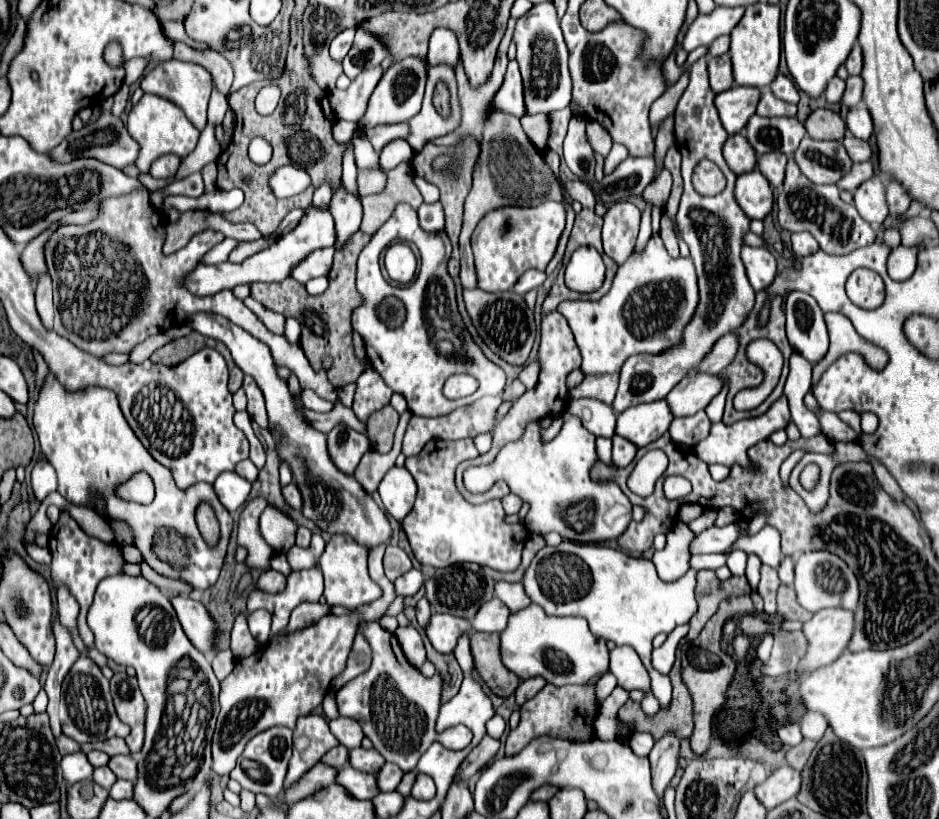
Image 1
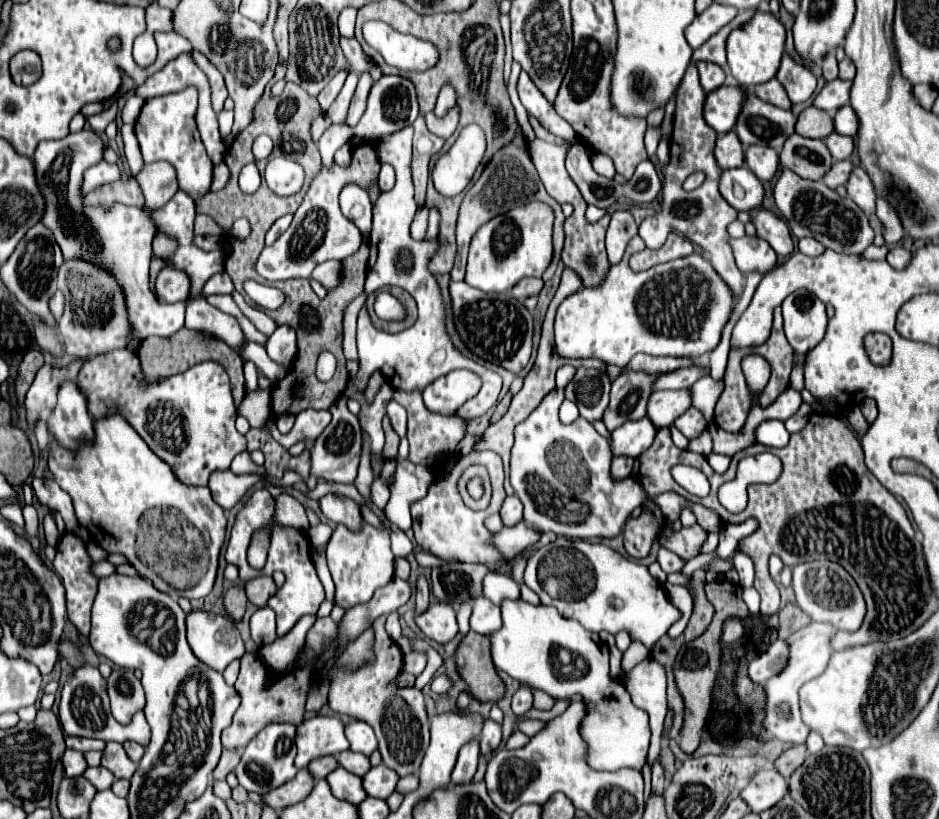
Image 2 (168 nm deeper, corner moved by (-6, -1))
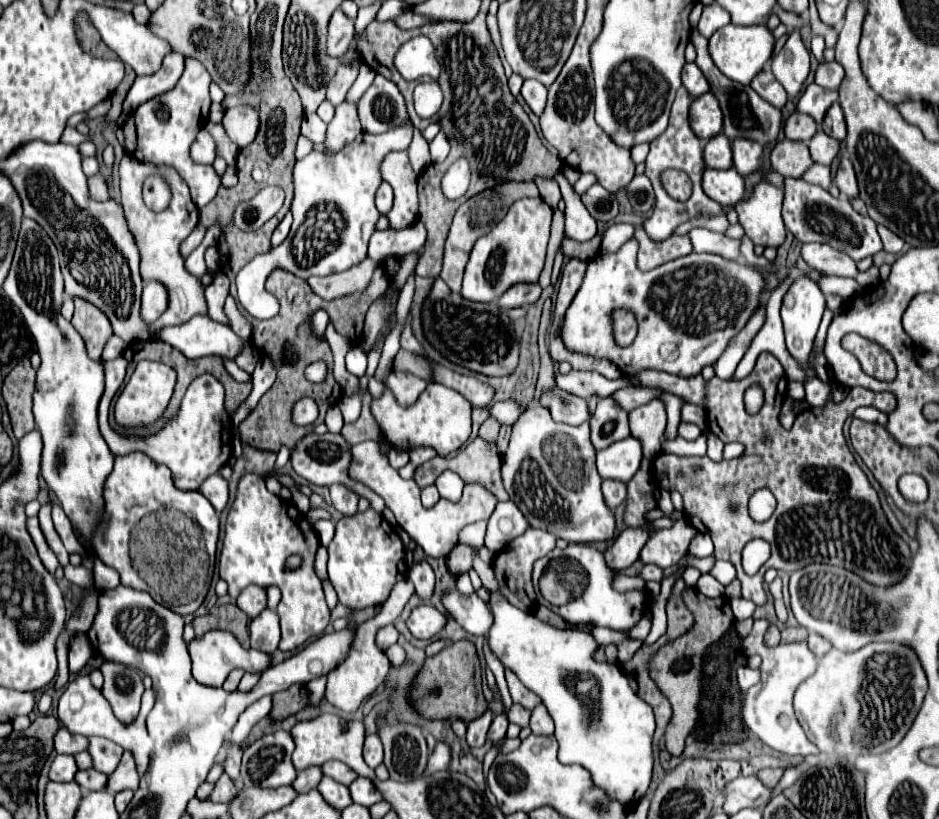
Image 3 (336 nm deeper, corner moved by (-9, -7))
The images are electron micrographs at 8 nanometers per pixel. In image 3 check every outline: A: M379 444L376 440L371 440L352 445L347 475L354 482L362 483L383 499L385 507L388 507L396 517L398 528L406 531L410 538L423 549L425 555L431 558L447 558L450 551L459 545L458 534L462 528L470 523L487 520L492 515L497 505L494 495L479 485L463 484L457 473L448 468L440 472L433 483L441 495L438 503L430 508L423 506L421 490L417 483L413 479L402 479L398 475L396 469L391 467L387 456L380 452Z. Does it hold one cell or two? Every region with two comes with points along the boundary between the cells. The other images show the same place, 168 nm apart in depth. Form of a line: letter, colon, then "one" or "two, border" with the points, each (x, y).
A: two, border (465, 485), (462, 488), (460, 497), (455, 502), (441, 498)

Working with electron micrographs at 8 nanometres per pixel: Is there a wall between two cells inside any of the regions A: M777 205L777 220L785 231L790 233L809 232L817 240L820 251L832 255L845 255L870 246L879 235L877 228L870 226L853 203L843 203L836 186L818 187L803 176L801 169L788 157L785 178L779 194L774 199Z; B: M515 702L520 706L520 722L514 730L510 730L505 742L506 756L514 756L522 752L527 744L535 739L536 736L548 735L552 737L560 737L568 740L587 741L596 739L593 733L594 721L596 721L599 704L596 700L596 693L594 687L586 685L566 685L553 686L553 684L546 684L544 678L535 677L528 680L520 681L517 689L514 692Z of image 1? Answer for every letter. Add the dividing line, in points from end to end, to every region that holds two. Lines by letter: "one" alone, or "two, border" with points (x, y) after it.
A: one
B: two, border (546, 685), (533, 697), (520, 707)

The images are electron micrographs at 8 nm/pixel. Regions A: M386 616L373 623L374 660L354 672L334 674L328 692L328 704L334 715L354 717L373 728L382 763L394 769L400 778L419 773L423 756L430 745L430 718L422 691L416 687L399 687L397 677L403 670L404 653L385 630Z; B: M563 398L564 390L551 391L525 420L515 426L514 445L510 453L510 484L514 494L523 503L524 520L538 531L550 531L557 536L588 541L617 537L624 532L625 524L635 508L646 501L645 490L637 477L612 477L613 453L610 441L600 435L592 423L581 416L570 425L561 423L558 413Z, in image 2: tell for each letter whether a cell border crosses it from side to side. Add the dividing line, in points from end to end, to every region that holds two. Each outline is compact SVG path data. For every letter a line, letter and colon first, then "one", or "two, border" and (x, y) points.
A: one
B: one

